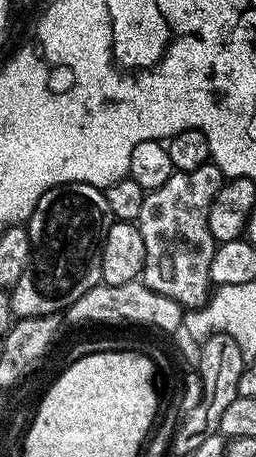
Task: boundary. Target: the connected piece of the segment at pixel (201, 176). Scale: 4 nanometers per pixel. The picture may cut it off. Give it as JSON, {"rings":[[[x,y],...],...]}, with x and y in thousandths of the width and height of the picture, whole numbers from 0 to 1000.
{"rings":[[[832,352],[777,361],[777,370],[680,374],[652,405],[570,425],[559,466],[543,466],[535,477],[566,547],[566,586],[551,591],[551,611],[605,641],[668,650],[668,659],[695,663],[711,676],[785,676],[816,659],[816,591],[848,534],[809,492],[809,466],[883,392],[859,363]]]}

